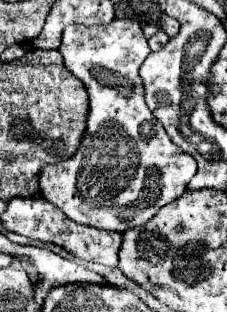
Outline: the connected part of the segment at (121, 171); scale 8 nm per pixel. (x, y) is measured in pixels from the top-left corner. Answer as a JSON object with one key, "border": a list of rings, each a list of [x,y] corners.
{"border":[[[115,19],[109,25],[69,25],[63,31],[63,41],[59,47],[65,67],[87,87],[89,109],[87,109],[87,127],[83,139],[73,157],[43,167],[39,171],[39,191],[35,197],[43,197],[59,207],[69,219],[81,225],[109,231],[127,231],[131,227],[147,223],[161,207],[169,205],[181,197],[187,189],[187,183],[197,171],[197,163],[191,155],[175,147],[165,135],[163,125],[155,119],[151,109],[145,103],[143,81],[139,79],[139,67],[145,57],[151,53],[147,37],[143,35],[137,21]]]}

